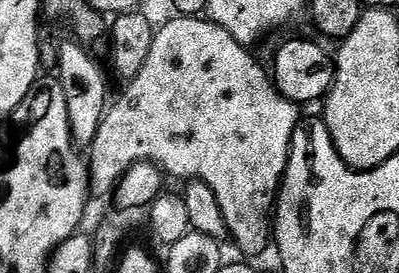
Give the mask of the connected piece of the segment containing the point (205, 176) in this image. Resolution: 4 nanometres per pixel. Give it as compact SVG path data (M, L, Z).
M174 16L174 21L169 21L165 26L158 28L153 35L151 43L151 55L147 55L147 63L143 63L143 71L135 75L128 82L125 94L118 99L117 105L108 106L105 118L101 121L99 135L93 140L93 144L87 153L87 164L89 166L89 188L94 202L103 201L107 197L112 198L117 191L117 184L121 177L136 161L151 161L154 165L160 165L162 170L170 178L185 177L207 183L211 191L215 191L215 199L219 199L219 207L223 207L223 219L229 228L231 241L237 244L241 253L249 257L257 257L265 248L271 245L271 222L275 217L275 206L277 194L281 187L281 181L285 178L285 168L289 162L289 148L293 142L293 133L297 130L299 116L297 117L298 106L277 90L273 84L272 76L252 57L246 46L240 45L234 37L227 35L223 27L219 27L214 21L202 19L201 17Z

